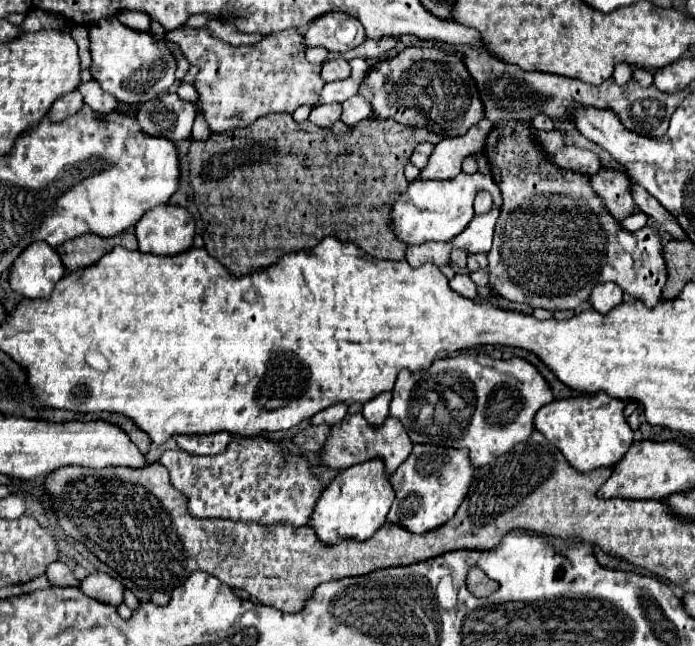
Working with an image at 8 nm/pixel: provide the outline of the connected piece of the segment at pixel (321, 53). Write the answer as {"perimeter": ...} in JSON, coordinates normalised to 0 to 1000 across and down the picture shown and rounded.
{"perimeter":[[[442,74],[439,87],[442,87],[442,93],[445,93],[445,96],[465,99],[465,96],[471,93],[471,87],[473,87],[473,77],[471,77],[471,74]]]}

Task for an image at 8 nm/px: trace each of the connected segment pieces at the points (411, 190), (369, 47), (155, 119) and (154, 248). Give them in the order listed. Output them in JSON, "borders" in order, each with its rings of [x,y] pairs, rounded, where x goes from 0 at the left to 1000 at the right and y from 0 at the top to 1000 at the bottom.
{"borders":[[[[658,269],[649,279],[609,279],[600,276],[597,282],[588,285],[586,297],[577,300],[563,328],[563,347],[571,359],[571,365],[583,378],[609,378],[614,372],[629,372],[629,375],[646,375],[652,365],[663,362],[669,350],[681,341],[681,310],[689,294],[704,294],[712,303],[715,319],[721,319],[721,297],[709,279],[706,269]]],[[[551,56],[548,62],[537,62],[537,59],[525,59],[525,68],[519,74],[508,74],[508,80],[496,80],[494,90],[496,93],[508,93],[508,90],[528,90],[528,93],[542,93],[551,84],[557,84],[563,74],[568,74],[571,59],[565,56]]],[[[243,142],[203,161],[194,183],[203,192],[203,201],[214,204],[214,211],[237,211],[240,217],[258,220],[275,211],[281,161]]],[[[226,319],[214,325],[194,350],[200,387],[229,396],[246,396],[278,381],[278,334],[258,319]]]]}

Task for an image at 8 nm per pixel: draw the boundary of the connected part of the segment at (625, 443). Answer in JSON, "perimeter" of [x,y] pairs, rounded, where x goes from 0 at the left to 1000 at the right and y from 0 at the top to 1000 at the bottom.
{"perimeter":[[[871,607],[796,619],[773,638],[770,663],[810,700],[824,724],[830,724],[833,731],[850,731],[856,724],[885,721],[908,693],[911,666],[902,656],[896,635],[899,622]]]}

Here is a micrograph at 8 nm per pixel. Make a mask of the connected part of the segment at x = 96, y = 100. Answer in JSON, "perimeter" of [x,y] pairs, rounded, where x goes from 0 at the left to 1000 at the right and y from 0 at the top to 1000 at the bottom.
{"perimeter":[[[128,124],[122,130],[117,130],[111,136],[122,155],[122,161],[128,161],[137,173],[163,173],[165,164],[168,164],[168,152],[154,146],[142,130],[140,124]]]}

